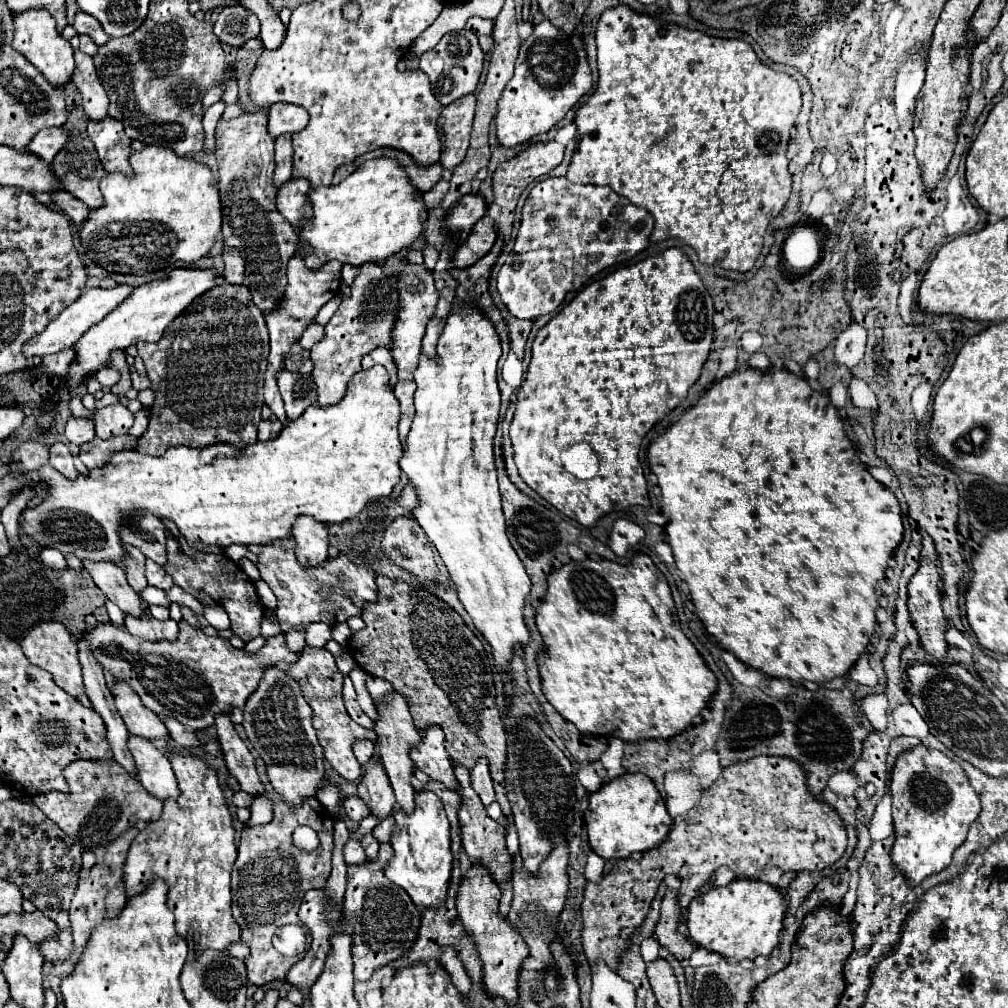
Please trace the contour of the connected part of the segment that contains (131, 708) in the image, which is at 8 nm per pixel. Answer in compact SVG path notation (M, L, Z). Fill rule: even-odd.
M114 682L112 694L116 698L116 708L124 718L124 724L130 734L146 740L166 740L166 742L170 740L170 732L166 730L164 722L154 712L150 712L140 702L140 698L134 696L130 688L126 688L126 684Z

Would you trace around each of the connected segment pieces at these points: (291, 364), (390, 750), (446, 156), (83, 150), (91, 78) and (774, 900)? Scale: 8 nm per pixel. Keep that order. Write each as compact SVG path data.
M297 342L293 344L290 352L285 358L285 368L290 372L300 372L300 374L310 374L312 372L312 362L310 362L310 352L302 348Z
M400 694L388 696L376 708L378 708L380 718L376 720L374 732L376 732L378 744L380 744L380 758L382 758L382 764L386 768L386 774L390 778L390 784L394 788L394 794L396 794L396 800L398 800L398 808L402 812L410 814L414 810L414 796L416 796L416 790L412 788L412 782L410 782L410 778L414 776L414 762L410 758L410 750L412 750L412 746L420 744L420 734L416 732L416 728L412 724L412 716L408 712L408 704Z
M466 94L454 104L448 104L438 120L440 132L442 132L442 166L444 168L454 168L458 166L468 148L468 138L470 138L470 128L472 128L472 118L474 118L474 106L476 106L476 96Z
M72 136L52 164L54 172L62 176L62 184L66 184L66 190L72 196L90 208L104 206L104 196L98 184L106 172L98 160L94 144L88 138Z
M76 50L74 52L76 58L76 70L72 76L72 82L78 86L82 98L84 98L84 112L86 116L90 116L90 120L102 120L108 116L108 96L106 90L102 88L98 76L96 76L96 68L92 62L92 56L86 56L84 52Z
M736 878L722 888L710 888L698 894L686 914L688 936L694 944L718 952L722 956L742 960L770 956L774 946L780 942L780 932L784 928L786 902L782 892L762 880Z

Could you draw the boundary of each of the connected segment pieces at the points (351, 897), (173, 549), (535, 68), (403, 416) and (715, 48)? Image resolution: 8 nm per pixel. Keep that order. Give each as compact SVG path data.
M380 844L380 854L376 860L350 866L348 868L348 886L344 896L344 920L354 930L352 932L352 958L354 958L354 976L360 982L366 982L378 968L398 960L410 952L418 938L420 930L420 912L398 888L384 876L386 864L392 860L394 850L390 844Z
M168 534L168 562L166 572L172 576L174 584L184 588L186 592L198 596L198 590L204 590L216 604L220 604L226 614L230 616L230 628L234 634L238 634L244 642L256 638L260 634L260 620L264 616L264 604L258 600L254 582L240 572L238 564L234 564L230 558L222 554L198 554L196 560L190 560L188 556L180 554L178 542Z
M548 20L534 26L532 34L522 42L516 70L506 84L496 112L496 138L504 148L514 148L534 136L554 128L566 112L592 88L592 74L586 60L584 42L578 34L564 36Z
M406 264L398 272L398 290L400 290L400 296L402 296L402 308L400 308L400 314L398 314L398 320L394 324L394 332L392 332L392 340L394 340L392 356L394 356L394 362L398 366L398 382L394 386L394 396L400 402L398 432L400 432L400 442L406 448L406 436L408 436L408 430L410 430L410 424L412 424L412 418L414 418L412 396L414 396L416 384L414 384L414 378L412 376L414 376L414 370L418 368L420 342L422 342L422 336L426 332L426 324L434 316L434 310L436 310L438 290L434 286L432 272L426 270L424 266L418 266L418 264Z
M616 6L612 10L606 10L598 20L596 30L596 46L598 46L598 88L588 98L586 104L582 104L576 112L576 126L578 126L578 150L572 158L572 164L568 168L566 178L576 184L596 184L596 186L610 186L620 196L626 196L632 204L646 208L656 224L654 232L650 236L652 242L666 240L666 238L680 238L686 244L690 244L696 254L700 256L700 262L730 268L738 272L748 272L756 258L762 252L762 236L768 228L768 224L780 214L784 208L790 188L792 188L792 174L788 172L788 158L786 148L790 142L790 130L800 114L802 108L802 94L798 82L784 74L768 68L752 50L752 46L744 40L728 40L728 38L714 38L700 30L688 30L678 24L668 24L664 20L652 18L648 14L638 14L630 6Z

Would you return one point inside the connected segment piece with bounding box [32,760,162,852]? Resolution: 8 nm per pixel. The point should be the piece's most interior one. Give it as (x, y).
(100, 806)

